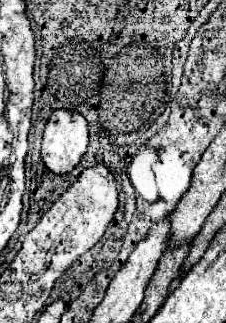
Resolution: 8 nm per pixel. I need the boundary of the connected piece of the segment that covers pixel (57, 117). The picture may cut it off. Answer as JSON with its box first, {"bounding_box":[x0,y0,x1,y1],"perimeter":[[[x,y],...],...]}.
{"bounding_box":[41,110,87,174],"perimeter":[[[55,110],[45,122],[41,158],[55,174],[71,172],[87,150],[87,120],[79,112]]]}

